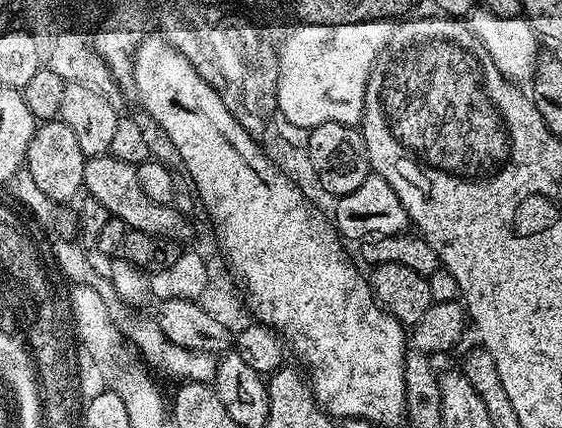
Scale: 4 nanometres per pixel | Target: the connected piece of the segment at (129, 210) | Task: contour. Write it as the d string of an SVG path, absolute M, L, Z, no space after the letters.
M98 154L87 158L83 163L83 190L86 197L97 200L97 204L105 204L113 218L121 219L128 230L140 230L164 240L184 240L191 234L191 226L188 219L170 204L162 206L141 189L137 184L137 169L126 158L115 158L110 154Z

